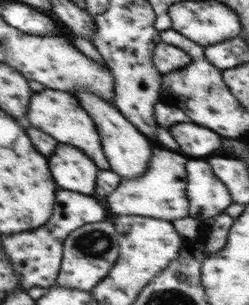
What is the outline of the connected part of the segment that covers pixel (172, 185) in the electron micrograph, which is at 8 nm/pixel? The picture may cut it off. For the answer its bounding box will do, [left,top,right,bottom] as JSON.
[107,146,189,222]

